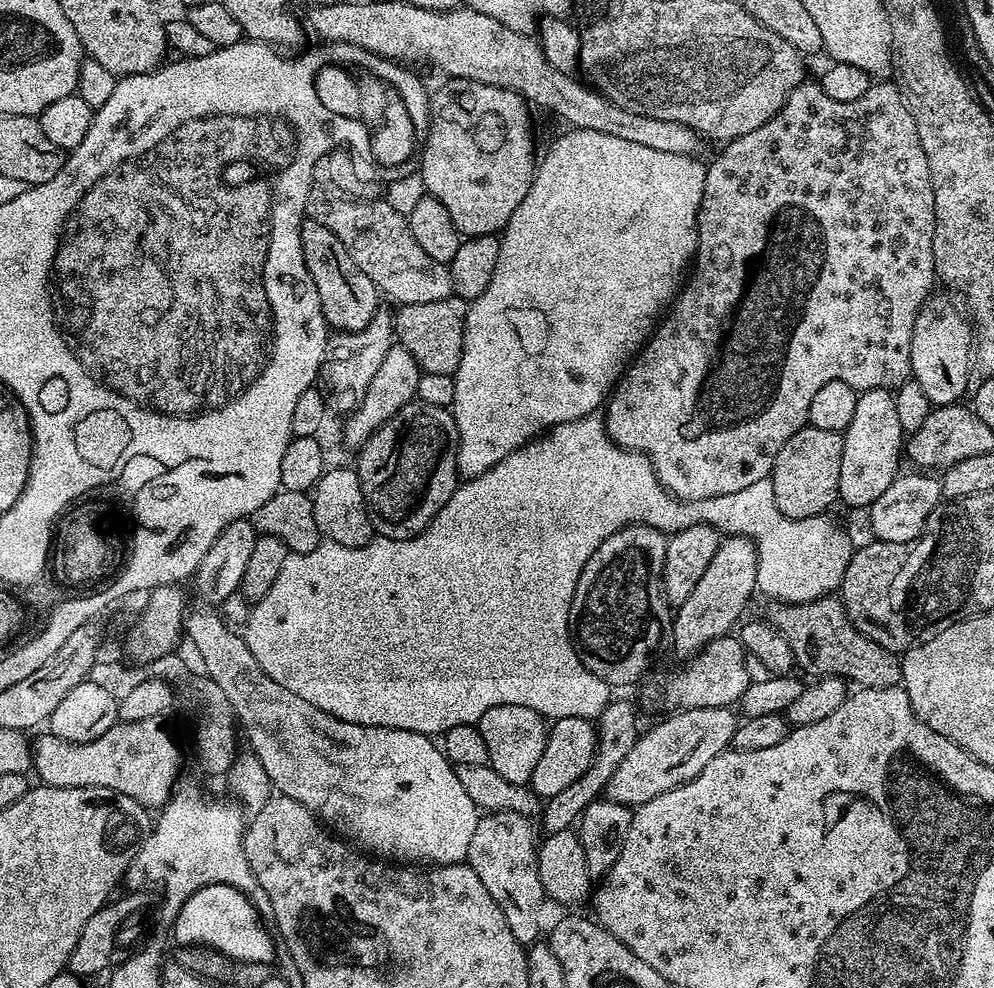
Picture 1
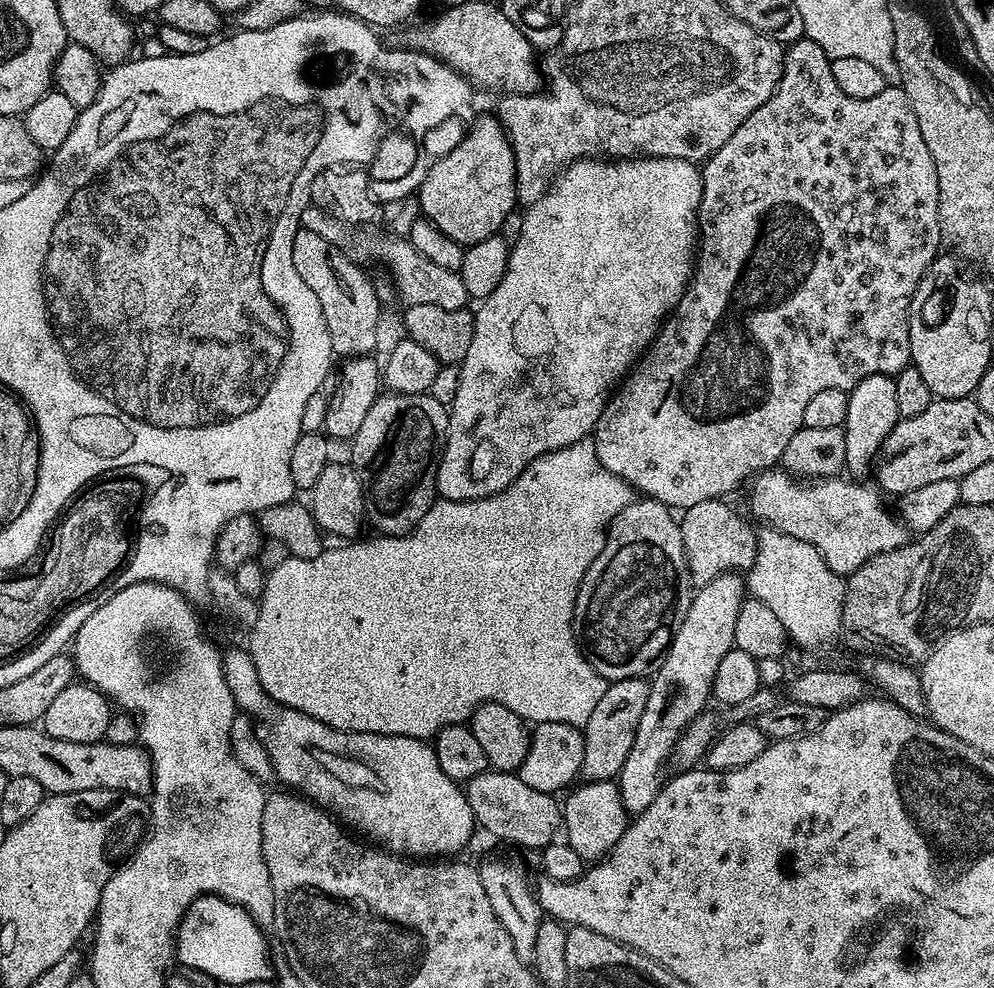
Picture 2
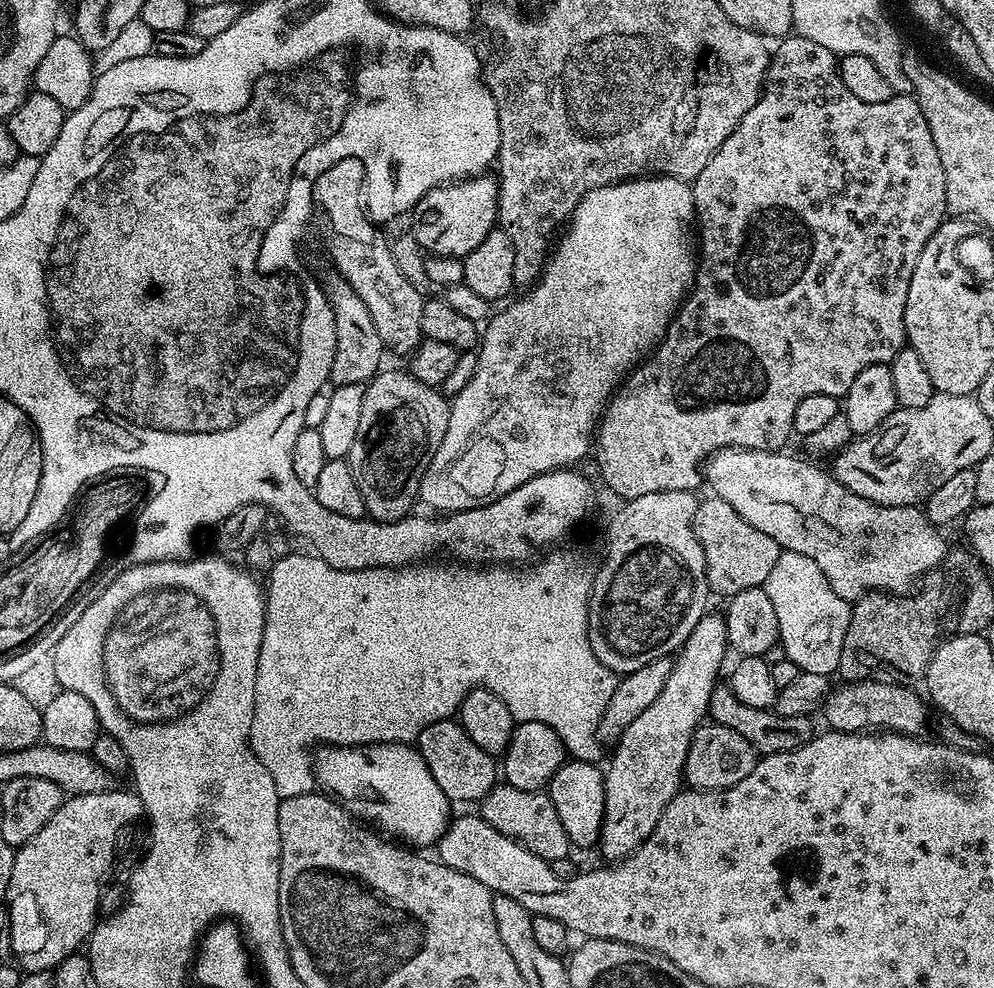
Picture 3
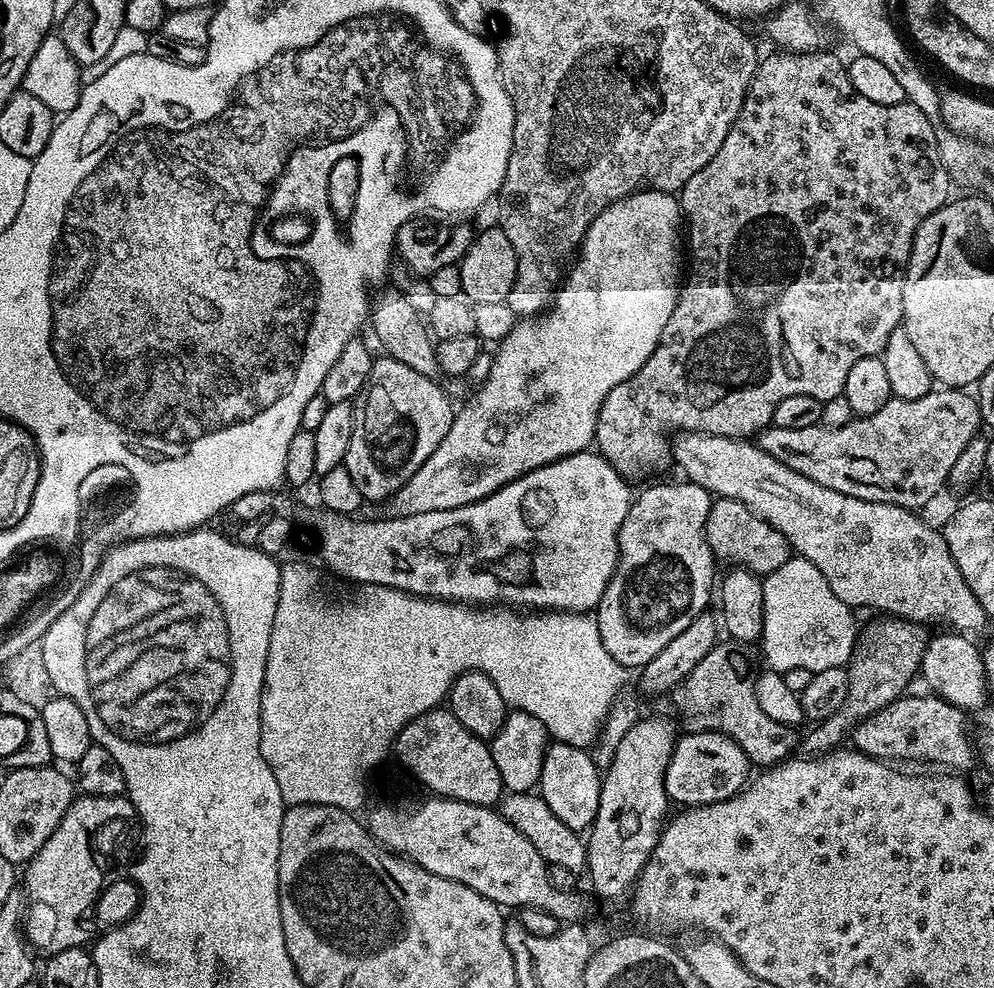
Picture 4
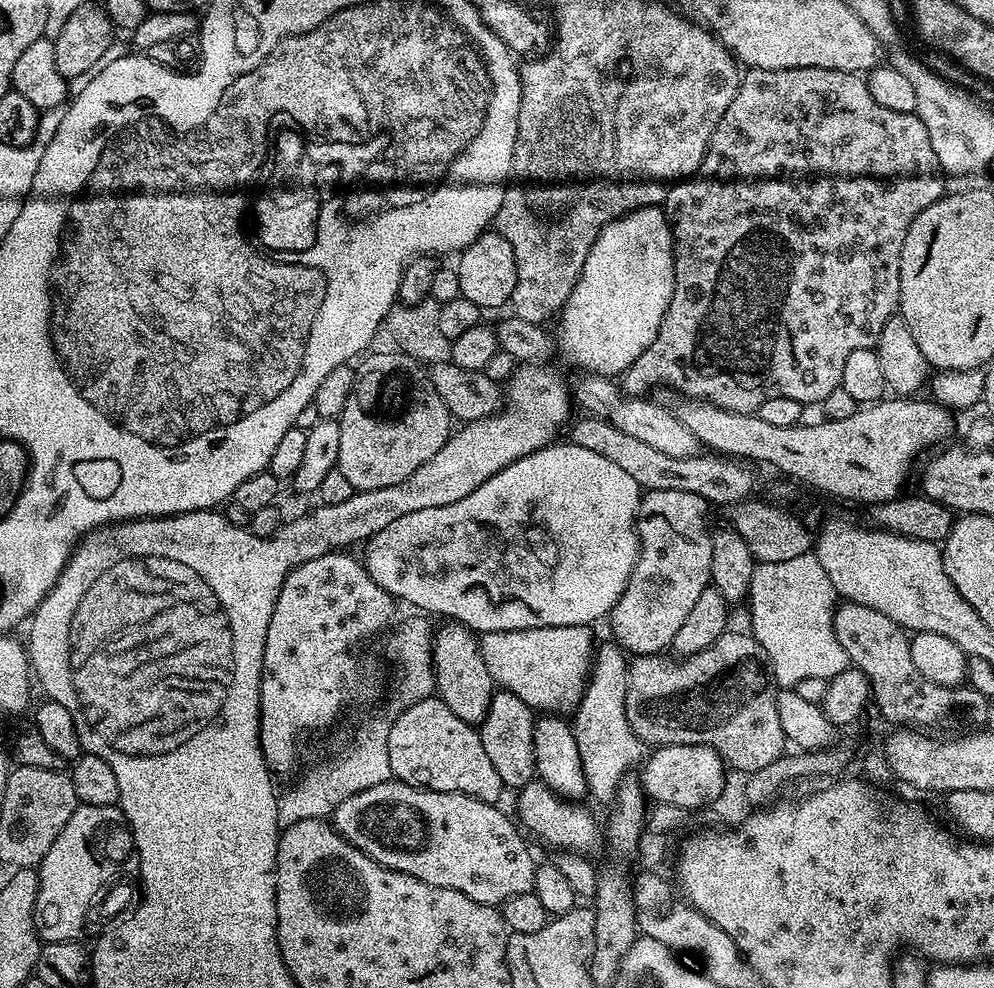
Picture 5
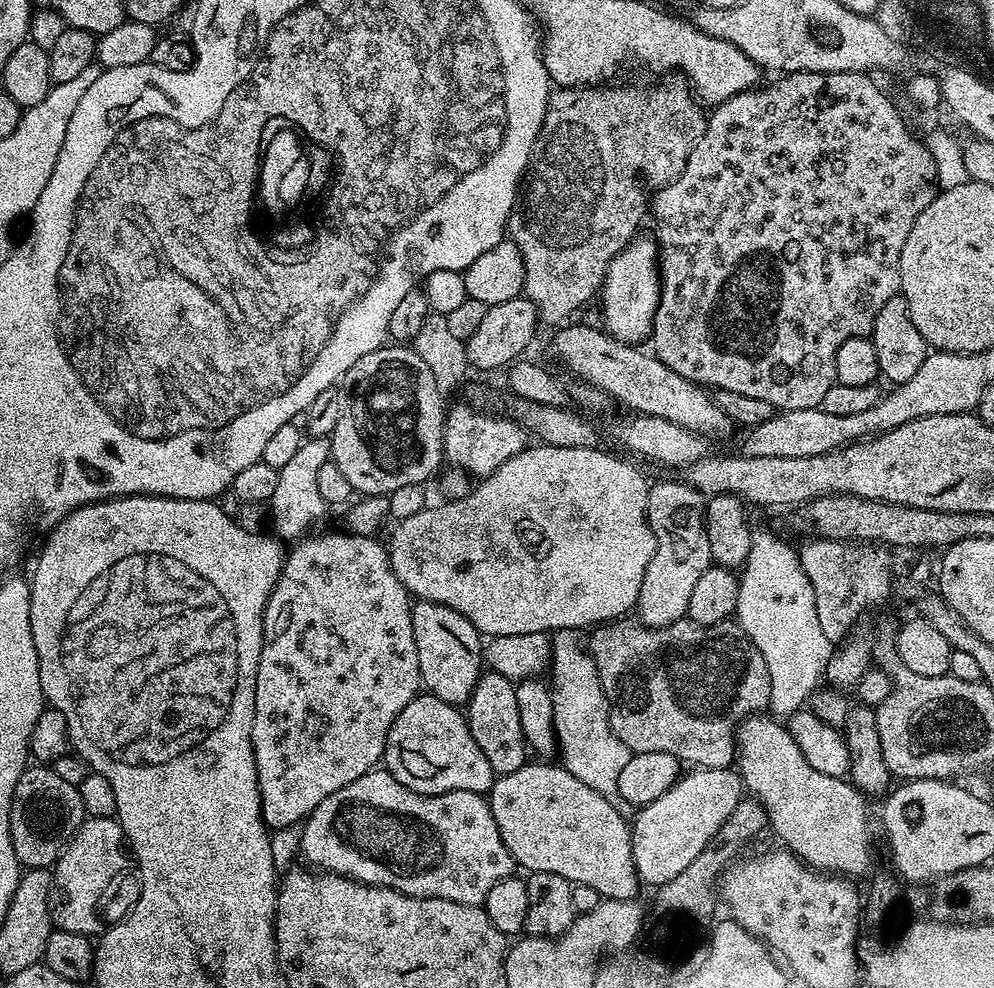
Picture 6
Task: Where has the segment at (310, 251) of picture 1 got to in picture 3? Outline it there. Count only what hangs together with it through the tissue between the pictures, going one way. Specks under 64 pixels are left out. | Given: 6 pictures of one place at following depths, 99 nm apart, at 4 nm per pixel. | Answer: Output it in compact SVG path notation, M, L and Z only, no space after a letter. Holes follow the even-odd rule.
M329 270L322 276L324 297L330 302L334 314L334 334L336 349L334 362L330 366L329 381L335 386L347 384L367 385L368 381L381 371L380 359L386 356L382 338L378 338L378 329L374 326L374 318L370 318L370 310L366 310L366 302L354 294L354 286L346 282L346 278L335 270Z

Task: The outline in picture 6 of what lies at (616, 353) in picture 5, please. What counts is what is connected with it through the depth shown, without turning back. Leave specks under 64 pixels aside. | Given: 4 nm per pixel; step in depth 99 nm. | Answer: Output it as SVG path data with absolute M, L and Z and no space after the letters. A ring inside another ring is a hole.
M634 238L610 262L604 279L603 327L608 335L627 344L639 345L652 334L652 319L662 291L662 264L658 259L658 244L655 239Z

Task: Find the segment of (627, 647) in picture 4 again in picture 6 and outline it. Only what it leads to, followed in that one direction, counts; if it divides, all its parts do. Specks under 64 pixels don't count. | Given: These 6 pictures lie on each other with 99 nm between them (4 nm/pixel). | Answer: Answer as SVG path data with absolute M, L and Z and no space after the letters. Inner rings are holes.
M676 480L653 483L648 490L648 524L656 535L656 549L654 558L650 558L650 566L646 566L642 590L634 609L639 622L646 627L670 626L685 619L690 606L690 594L698 578L702 578L702 574L713 567L704 525L705 497L689 484Z

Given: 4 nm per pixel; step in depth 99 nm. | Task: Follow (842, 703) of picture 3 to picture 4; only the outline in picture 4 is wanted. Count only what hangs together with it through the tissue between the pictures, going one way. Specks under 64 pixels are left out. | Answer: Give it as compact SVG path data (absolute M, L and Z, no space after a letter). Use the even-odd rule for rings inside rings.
M905 694L890 706L878 710L870 718L866 718L852 731L850 740L855 751L863 752L866 756L873 756L875 760L885 762L900 762L896 760L909 760L912 764L933 764L933 769L947 770L952 774L964 774L964 771L974 764L974 740L968 737L968 724L965 713L961 709L947 704L935 694L928 696L912 696Z

